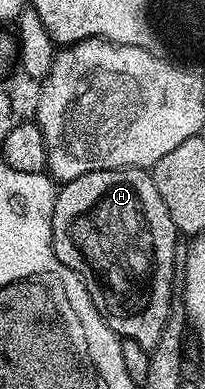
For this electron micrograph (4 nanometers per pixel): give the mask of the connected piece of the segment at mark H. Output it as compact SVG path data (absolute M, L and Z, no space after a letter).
M119 167L115 171L90 171L76 179L66 180L58 188L55 197L55 212L51 218L51 248L55 251L57 261L61 261L73 273L77 273L83 278L83 284L89 289L93 297L93 305L101 313L104 321L110 325L120 339L132 339L137 341L137 345L144 347L146 351L151 351L161 341L165 333L165 325L169 321L169 313L173 296L171 290L177 287L177 263L175 267L175 238L177 232L173 225L173 217L169 217L169 209L165 209L165 201L161 201L161 193L157 193L157 185L152 181L150 174L146 170L137 167Z

